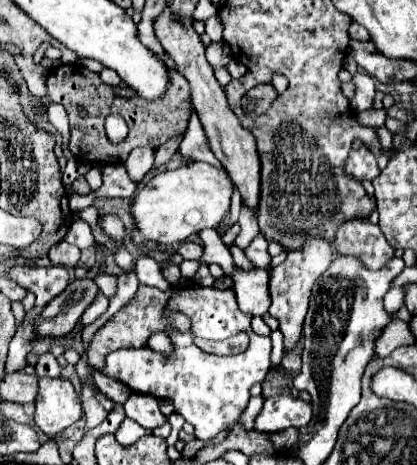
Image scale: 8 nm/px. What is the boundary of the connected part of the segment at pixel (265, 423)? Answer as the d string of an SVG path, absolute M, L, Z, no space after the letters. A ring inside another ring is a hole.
M274 396L264 400L264 408L256 418L254 430L278 432L290 426L302 428L312 418L310 402L294 396Z

